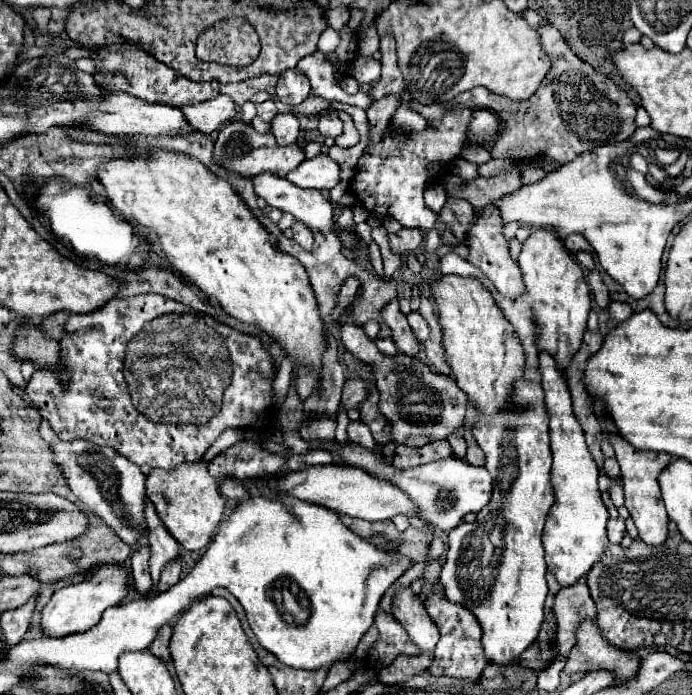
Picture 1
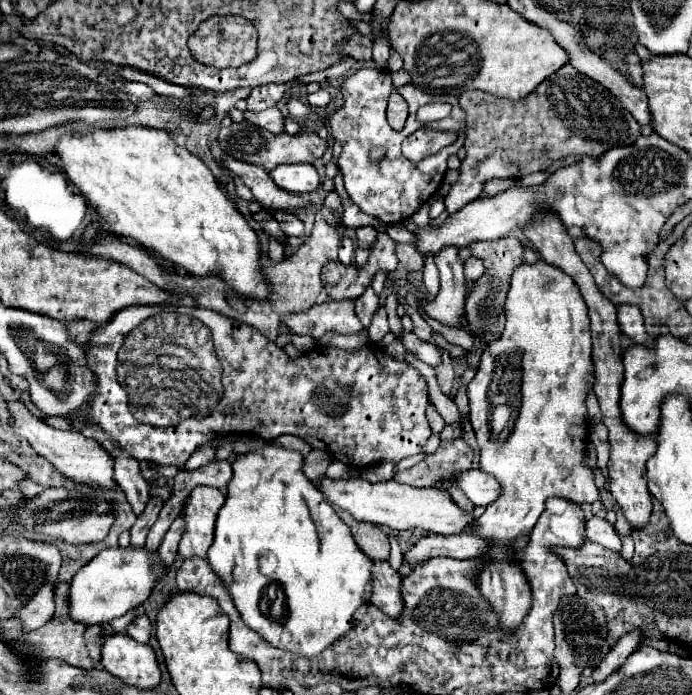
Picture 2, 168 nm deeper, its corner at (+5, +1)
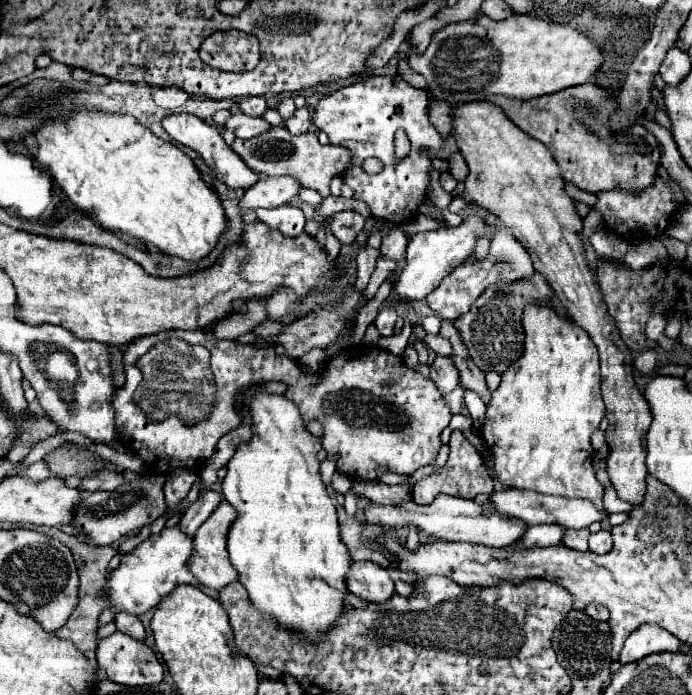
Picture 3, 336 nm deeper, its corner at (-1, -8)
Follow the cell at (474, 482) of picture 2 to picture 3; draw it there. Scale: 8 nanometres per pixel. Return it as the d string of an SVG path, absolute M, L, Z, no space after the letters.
M505 490L505 492L493 492L491 494L491 504L495 510L505 512L509 516L515 516L523 520L525 524L559 524L563 528L587 528L593 522L601 522L603 518L609 516L605 508L593 506L593 502L585 502L583 498L561 498L561 496L547 496L547 494L537 494L531 490Z

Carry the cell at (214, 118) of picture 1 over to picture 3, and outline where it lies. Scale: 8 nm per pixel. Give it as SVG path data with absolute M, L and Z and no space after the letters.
M289 204L289 206L279 206L273 210L255 210L257 218L263 220L269 228L279 230L285 236L299 236L305 228L305 214L301 208Z

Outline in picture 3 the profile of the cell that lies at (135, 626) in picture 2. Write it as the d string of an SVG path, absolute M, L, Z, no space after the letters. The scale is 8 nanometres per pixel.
M115 614L115 626L119 632L125 632L135 640L145 640L145 628L133 614Z

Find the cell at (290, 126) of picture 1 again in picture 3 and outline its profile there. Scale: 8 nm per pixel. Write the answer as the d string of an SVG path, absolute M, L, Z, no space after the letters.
M235 114L235 116L229 116L223 124L223 128L231 130L237 138L253 138L253 136L259 136L263 132L267 132L271 126L263 120L263 118L253 118L253 116L245 116L245 114Z

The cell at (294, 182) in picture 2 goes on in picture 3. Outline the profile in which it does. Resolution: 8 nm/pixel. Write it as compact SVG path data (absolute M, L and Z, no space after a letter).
M261 176L257 184L253 184L245 194L241 196L241 206L243 208L277 208L281 204L289 204L293 198L297 198L301 184L295 178L289 176Z

